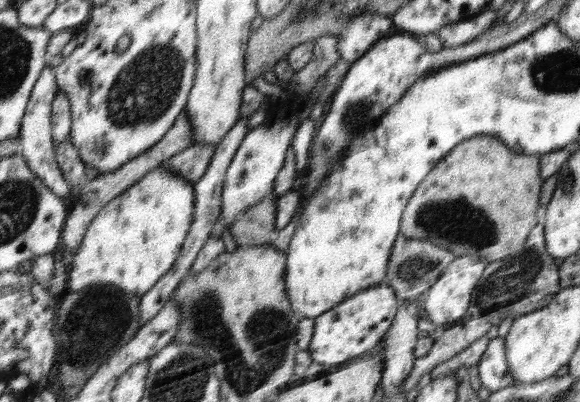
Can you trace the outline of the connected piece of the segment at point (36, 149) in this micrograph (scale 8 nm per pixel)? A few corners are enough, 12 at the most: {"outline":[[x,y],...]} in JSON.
{"outline":[[46,67],[21,140],[30,168],[56,194],[76,196],[54,140],[57,67]]}

